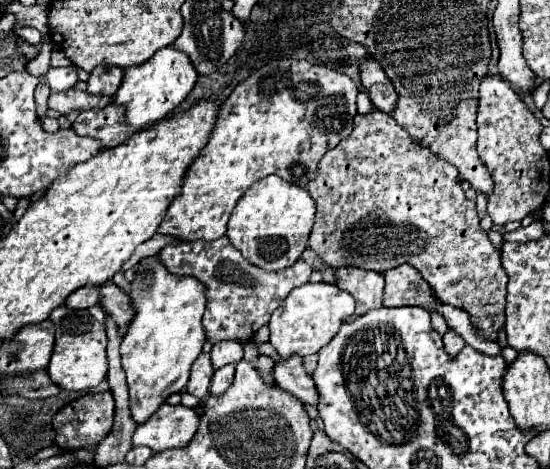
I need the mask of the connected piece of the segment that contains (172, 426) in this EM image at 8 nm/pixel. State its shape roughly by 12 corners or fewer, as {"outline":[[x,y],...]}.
{"outline":[[184,405],[160,407],[140,425],[134,445],[152,451],[186,447],[198,413]]}

